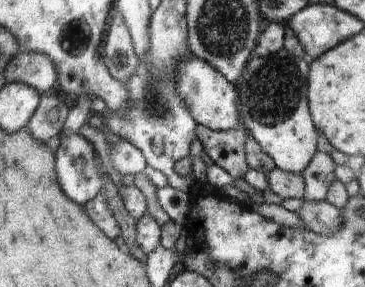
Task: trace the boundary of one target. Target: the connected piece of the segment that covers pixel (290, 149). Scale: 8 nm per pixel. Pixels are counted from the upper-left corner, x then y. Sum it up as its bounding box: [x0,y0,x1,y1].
[234,48,317,174]

